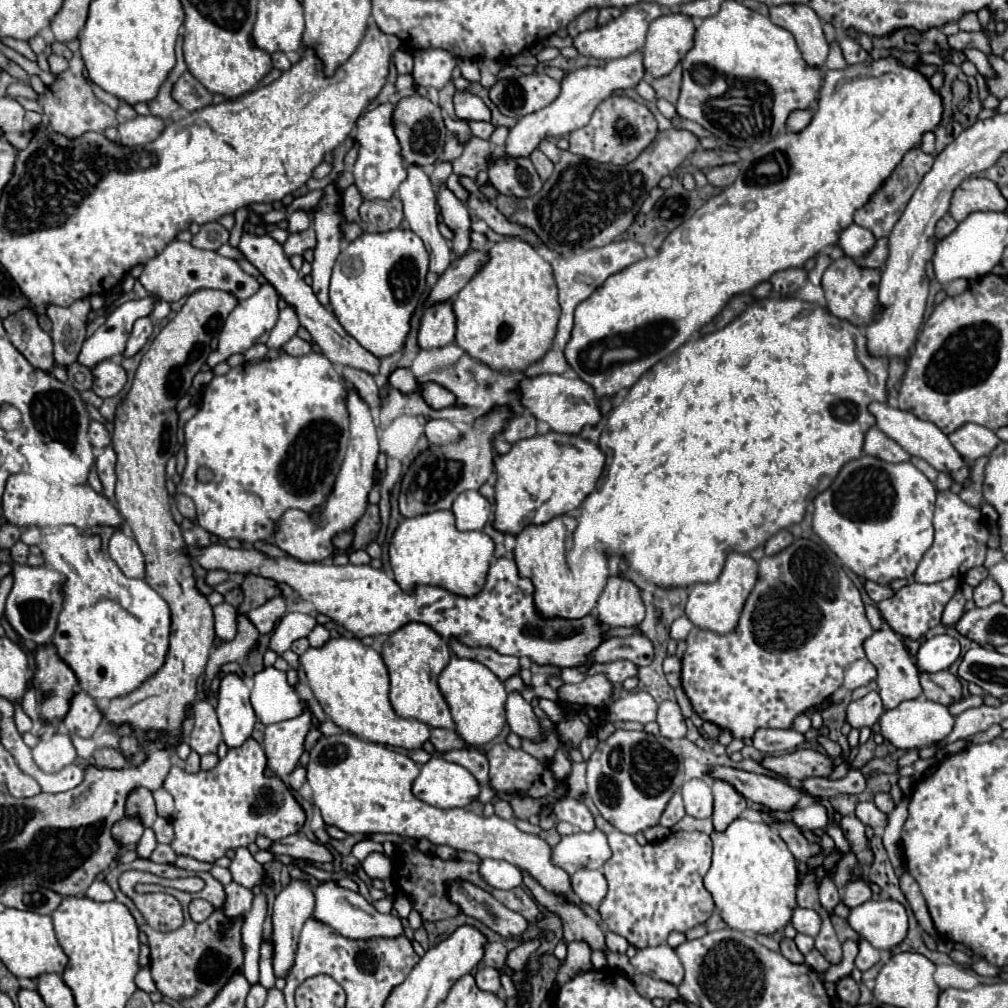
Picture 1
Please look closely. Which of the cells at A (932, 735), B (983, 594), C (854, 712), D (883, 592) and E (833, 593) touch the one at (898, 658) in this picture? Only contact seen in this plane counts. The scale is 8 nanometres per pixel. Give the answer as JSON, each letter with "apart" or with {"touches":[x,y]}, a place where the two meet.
{"A":{"touches":[902,702]},"B":"apart","C":{"touches":[881,700]},"D":"apart","E":{"touches":[864,642]}}

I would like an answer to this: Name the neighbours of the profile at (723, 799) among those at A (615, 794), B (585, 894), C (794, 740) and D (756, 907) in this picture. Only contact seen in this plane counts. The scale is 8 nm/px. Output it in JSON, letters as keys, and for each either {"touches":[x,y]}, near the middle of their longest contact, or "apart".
{"A":"apart","B":"apart","C":"apart","D":{"touches":[728,825]}}

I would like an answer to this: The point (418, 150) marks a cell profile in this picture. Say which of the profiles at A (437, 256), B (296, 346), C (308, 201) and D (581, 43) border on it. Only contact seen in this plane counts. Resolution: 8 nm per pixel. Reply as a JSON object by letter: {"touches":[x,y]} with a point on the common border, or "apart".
{"A":{"touches":[418,165]},"B":"apart","C":"apart","D":"apart"}

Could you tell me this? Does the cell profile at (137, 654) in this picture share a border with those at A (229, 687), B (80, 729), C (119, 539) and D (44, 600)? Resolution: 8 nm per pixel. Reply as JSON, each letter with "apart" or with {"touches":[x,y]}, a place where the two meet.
{"A":"apart","B":{"touches":[89,694]},"C":{"touches":[122,571]},"D":{"touches":[62,600]}}

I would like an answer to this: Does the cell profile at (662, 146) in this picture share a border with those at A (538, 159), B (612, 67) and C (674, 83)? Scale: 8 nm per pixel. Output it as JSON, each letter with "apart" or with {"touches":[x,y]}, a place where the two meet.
{"A":{"touches":[548,159]},"B":{"touches":[545,139]},"C":"apart"}

